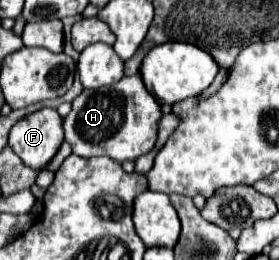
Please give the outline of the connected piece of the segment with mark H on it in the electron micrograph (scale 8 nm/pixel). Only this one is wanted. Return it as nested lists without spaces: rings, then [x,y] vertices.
[[[139,74],[125,76],[111,86],[83,90],[73,100],[71,114],[63,120],[65,140],[73,152],[83,158],[109,156],[117,162],[135,160],[155,146],[157,122],[161,118],[159,102],[147,92]]]

